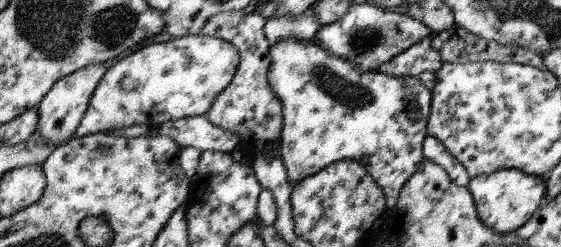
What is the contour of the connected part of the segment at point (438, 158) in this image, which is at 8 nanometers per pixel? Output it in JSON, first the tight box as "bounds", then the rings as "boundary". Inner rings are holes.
{"bounds":[422,135,470,186],"boundary":[[[427,135],[422,142],[422,154],[430,162],[439,164],[458,186],[466,186],[470,177],[465,168],[435,139]]]}

